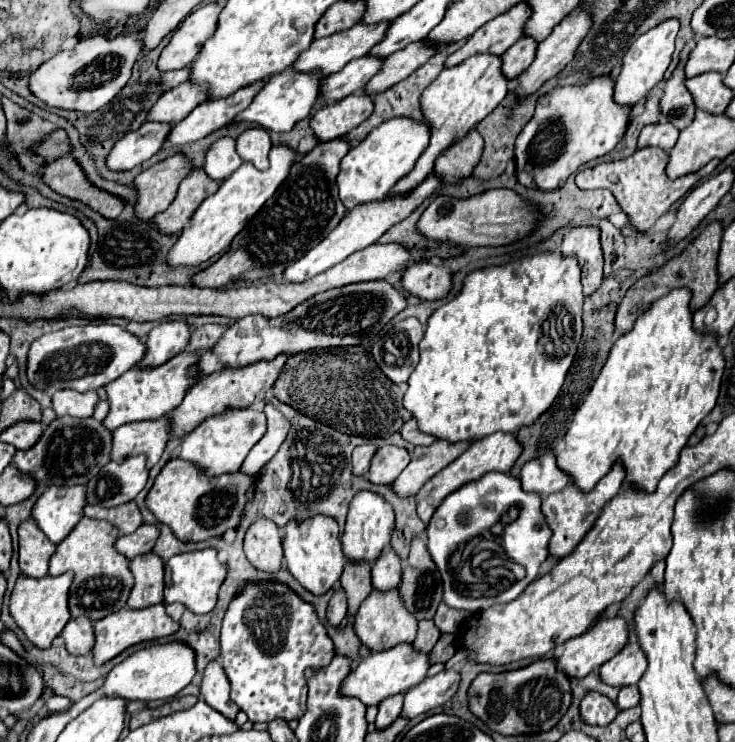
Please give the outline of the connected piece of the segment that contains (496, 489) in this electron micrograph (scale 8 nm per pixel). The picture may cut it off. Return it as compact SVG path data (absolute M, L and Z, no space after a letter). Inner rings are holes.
M488 472L478 480L466 482L462 488L448 494L436 508L426 528L426 546L436 562L444 582L444 602L450 608L480 612L494 604L512 602L538 576L540 564L548 558L550 528L542 516L542 498L522 492L516 476L508 472Z

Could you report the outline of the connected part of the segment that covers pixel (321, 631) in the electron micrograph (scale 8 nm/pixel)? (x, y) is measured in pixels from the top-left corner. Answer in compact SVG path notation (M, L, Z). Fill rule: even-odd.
M268 580L250 582L234 596L228 604L226 616L222 620L220 636L220 658L224 672L232 684L232 700L248 714L250 722L270 722L274 718L294 720L306 712L306 678L304 670L308 666L326 666L334 656L334 642L330 640L316 608L302 600L288 584Z

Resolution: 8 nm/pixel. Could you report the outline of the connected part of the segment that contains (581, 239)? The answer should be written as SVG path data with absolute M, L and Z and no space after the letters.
M596 226L568 228L562 242L562 254L576 254L582 268L584 294L592 294L604 278L604 260L600 246L600 232Z

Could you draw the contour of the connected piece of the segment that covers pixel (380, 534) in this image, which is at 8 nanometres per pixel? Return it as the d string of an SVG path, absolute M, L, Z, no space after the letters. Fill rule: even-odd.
M370 490L356 492L354 500L350 502L348 520L346 520L346 528L344 528L344 534L342 534L344 554L352 562L360 562L360 560L374 562L380 556L380 552L386 546L390 546L392 530L394 530L394 510L392 510L392 504L388 500L384 500L384 496L380 496L376 492L370 492Z

